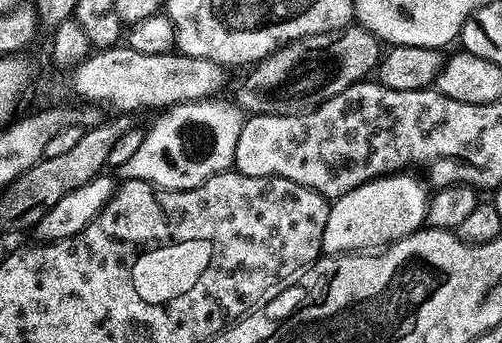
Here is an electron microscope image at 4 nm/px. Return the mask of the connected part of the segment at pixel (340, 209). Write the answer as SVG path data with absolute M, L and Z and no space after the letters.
M410 175L377 177L376 180L366 181L360 187L345 193L343 197L337 198L331 204L328 223L324 223L323 254L341 255L343 253L358 253L359 251L378 251L423 228L428 193L427 190L422 190L421 185L414 178L406 176Z

